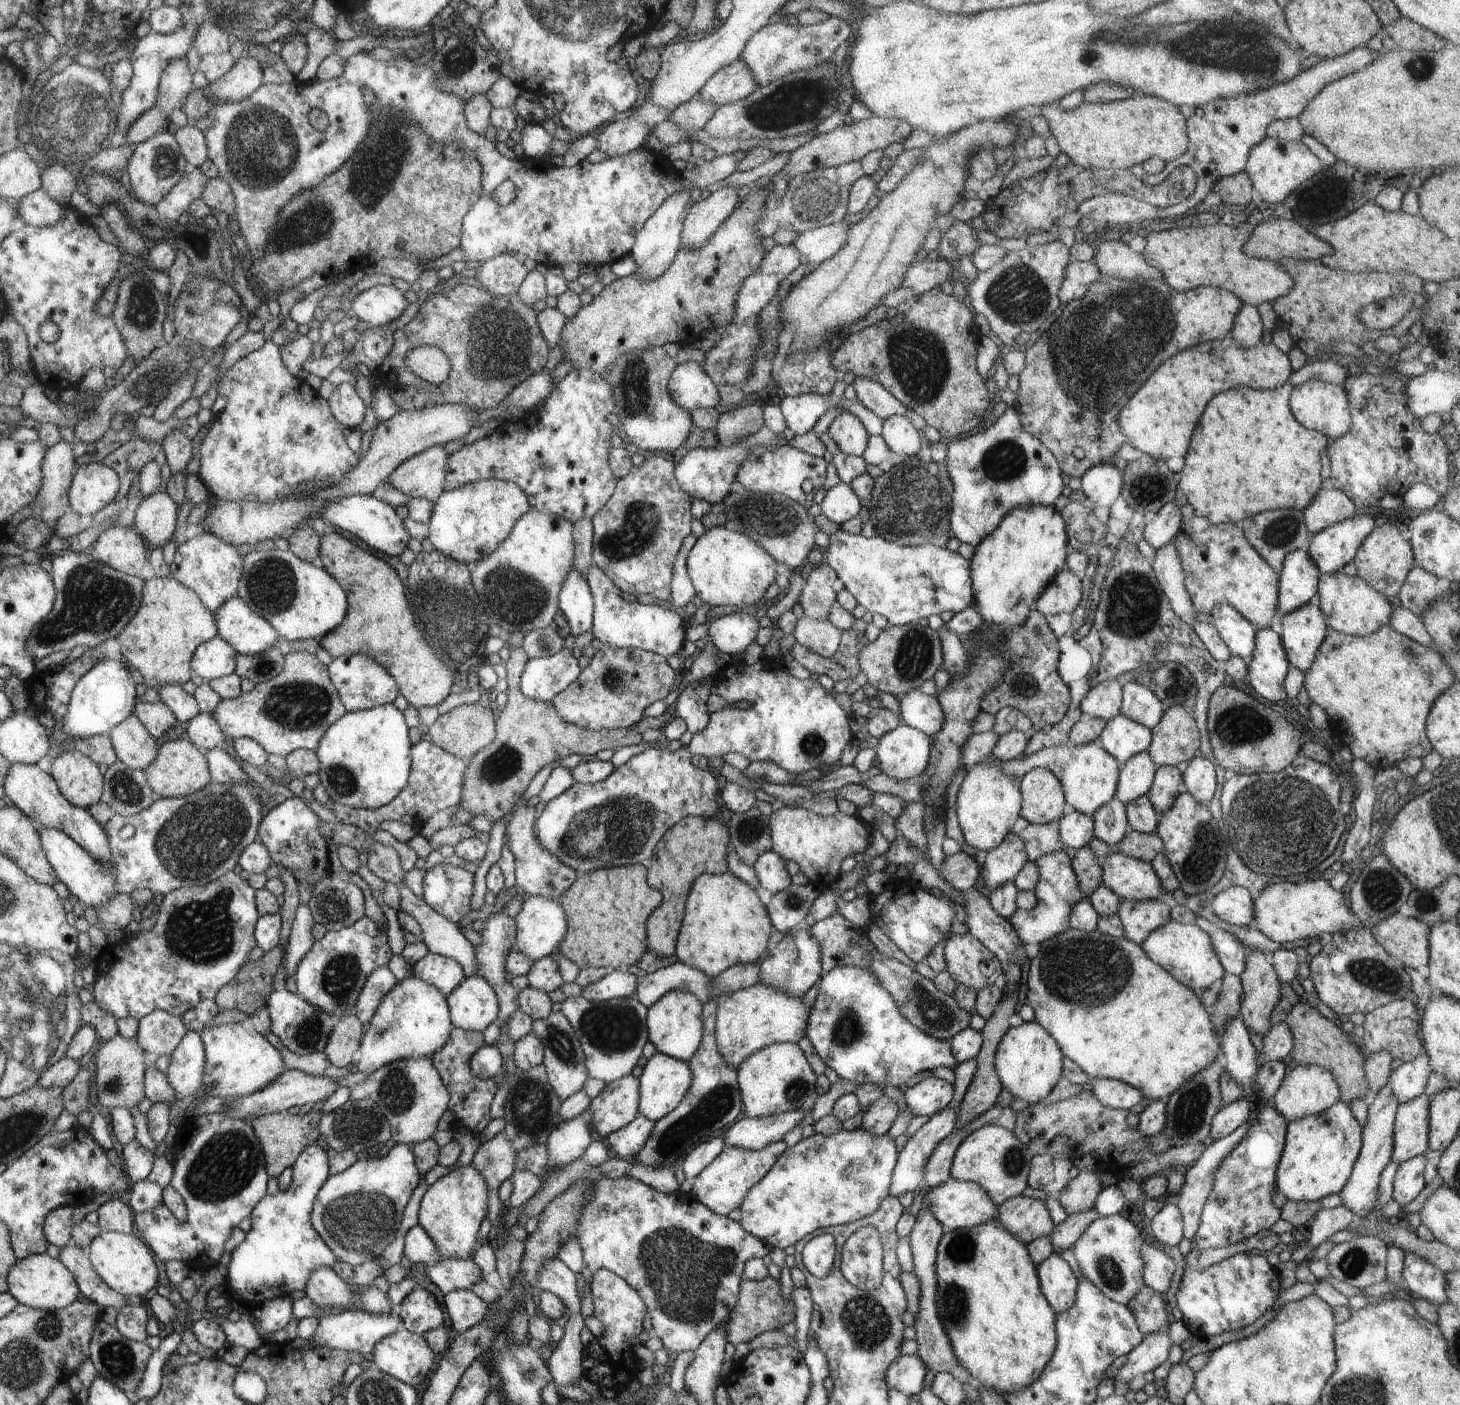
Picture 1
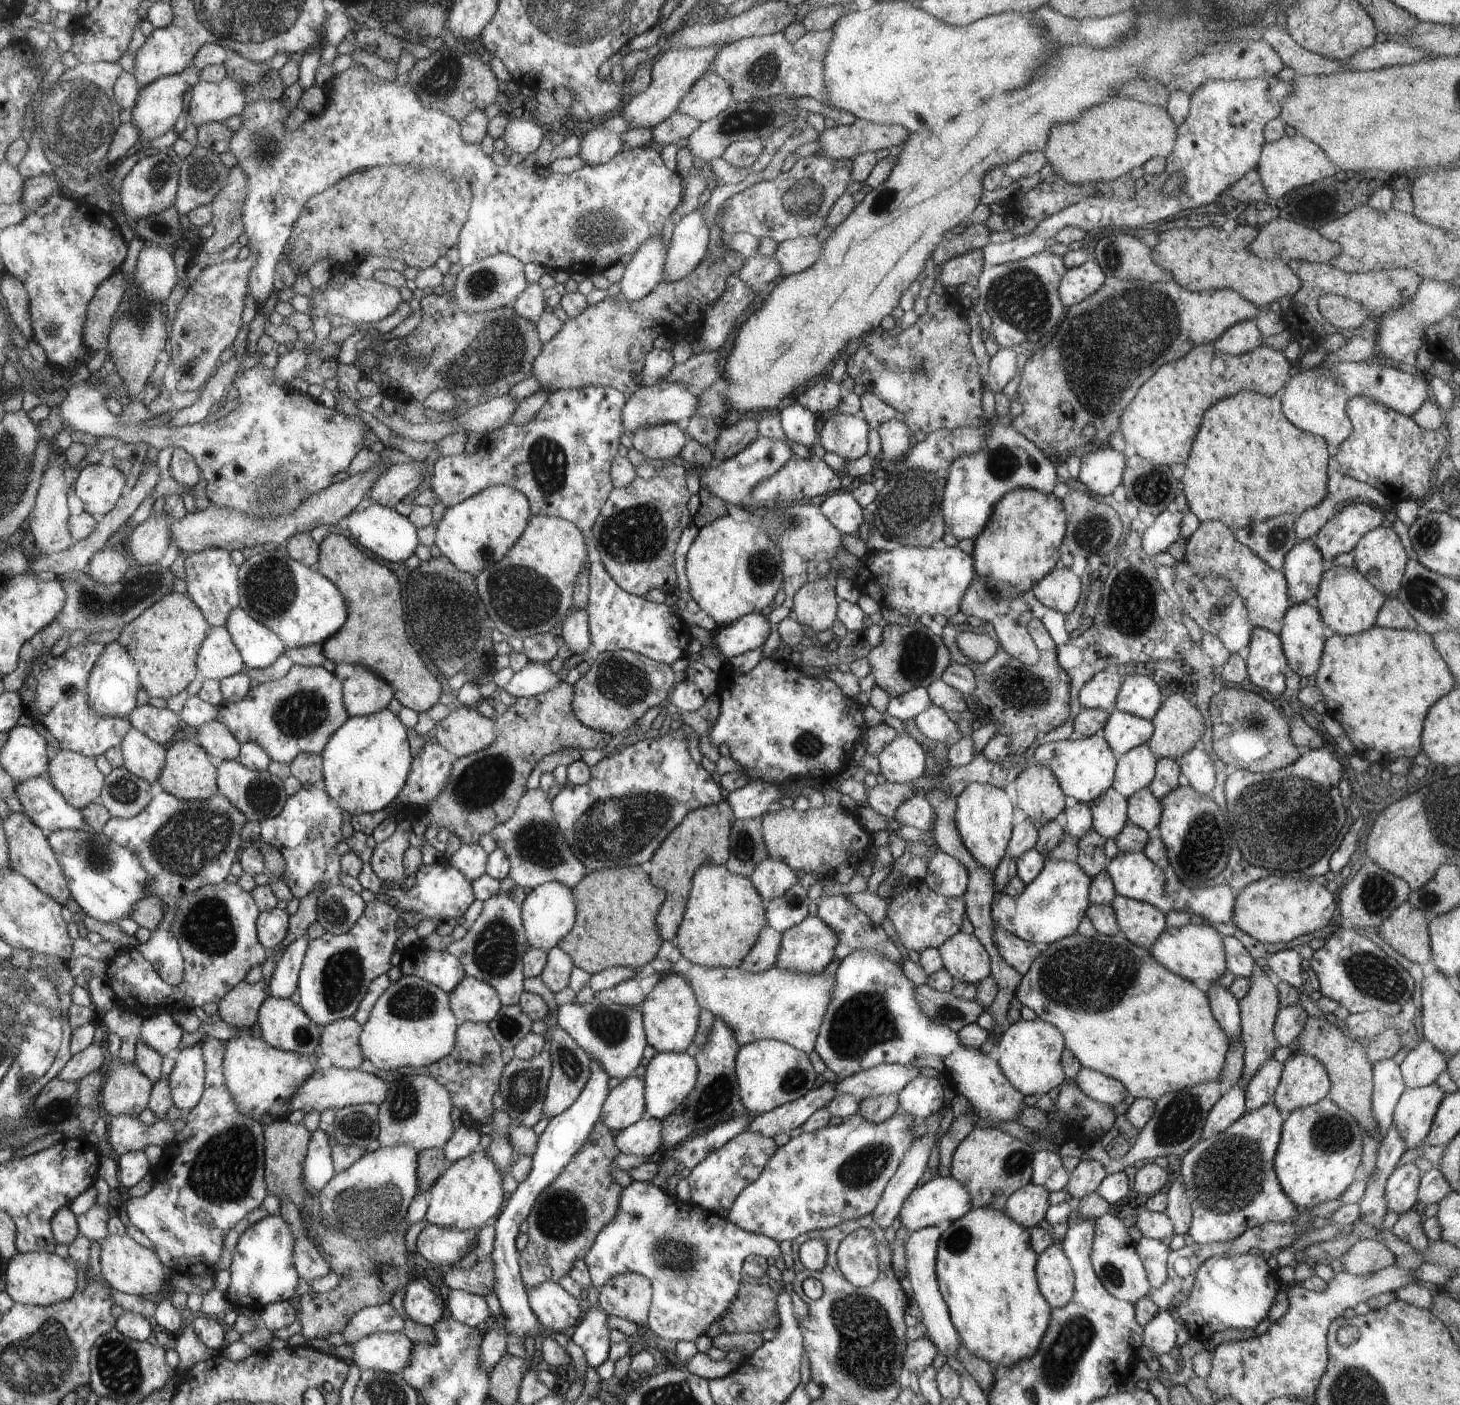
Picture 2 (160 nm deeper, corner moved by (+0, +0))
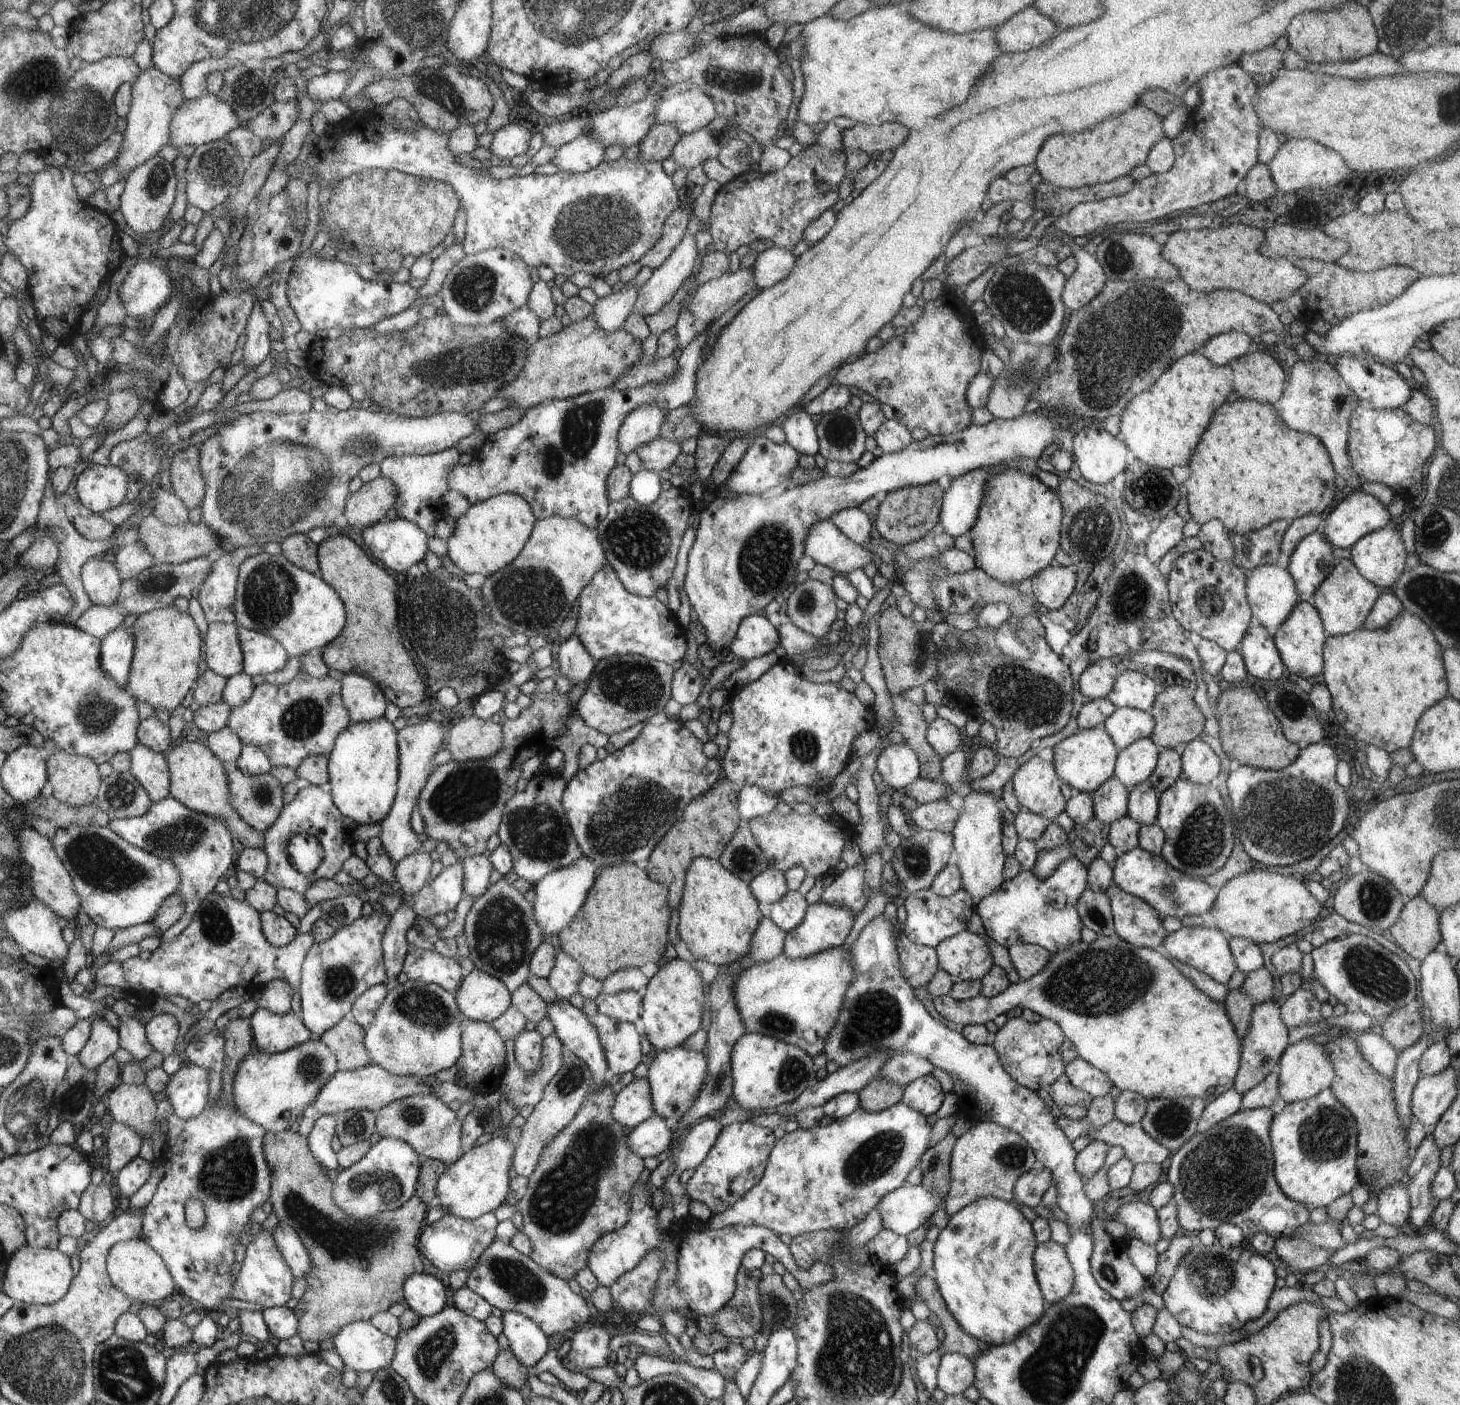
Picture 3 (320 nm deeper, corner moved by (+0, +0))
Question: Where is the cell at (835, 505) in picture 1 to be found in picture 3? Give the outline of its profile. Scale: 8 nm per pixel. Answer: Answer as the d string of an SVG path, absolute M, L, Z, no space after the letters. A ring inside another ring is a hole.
M858 507L844 508L832 514L829 520L856 544L868 544L872 538L870 518Z

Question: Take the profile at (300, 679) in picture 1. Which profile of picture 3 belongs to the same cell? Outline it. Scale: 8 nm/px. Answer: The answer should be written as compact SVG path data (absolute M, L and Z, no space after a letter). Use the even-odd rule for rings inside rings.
M304 671L298 672L296 678L286 684L255 686L253 696L240 707L231 709L224 702L200 706L194 712L193 722L208 734L228 726L243 745L258 746L268 756L271 766L296 769L308 756L328 757L336 738L351 725L351 714L343 702L342 688L341 682L328 675L313 678Z

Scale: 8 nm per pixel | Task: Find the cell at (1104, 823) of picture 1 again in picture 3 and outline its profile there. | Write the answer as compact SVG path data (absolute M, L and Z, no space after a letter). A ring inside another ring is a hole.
M1112 776L1090 793L1094 801L1094 818L1102 824L1114 824L1116 820L1127 815L1127 798L1129 789Z

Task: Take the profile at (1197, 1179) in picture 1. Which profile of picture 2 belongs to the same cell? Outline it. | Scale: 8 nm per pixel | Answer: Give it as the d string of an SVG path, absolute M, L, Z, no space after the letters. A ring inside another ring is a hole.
M1174 1177L1167 1187L1167 1191L1168 1196L1165 1213L1170 1220L1173 1220L1175 1233L1186 1234L1192 1222L1193 1210L1185 1196L1185 1188L1181 1180Z

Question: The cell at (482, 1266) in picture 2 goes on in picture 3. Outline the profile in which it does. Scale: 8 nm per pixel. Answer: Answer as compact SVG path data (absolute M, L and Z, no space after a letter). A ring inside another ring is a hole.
M494 1240L479 1258L476 1267L468 1274L466 1288L475 1291L491 1306L504 1312L518 1312L536 1322L548 1337L564 1334L568 1330L580 1330L590 1323L590 1306L586 1300L572 1292L569 1282L540 1268L528 1255L520 1254L511 1244Z

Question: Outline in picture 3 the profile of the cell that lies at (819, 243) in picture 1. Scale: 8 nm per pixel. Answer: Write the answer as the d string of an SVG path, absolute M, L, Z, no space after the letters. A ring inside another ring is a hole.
M774 245L770 250L762 252L751 267L754 272L754 287L761 290L770 289L774 284L788 278L798 260L798 256L792 251L790 248Z

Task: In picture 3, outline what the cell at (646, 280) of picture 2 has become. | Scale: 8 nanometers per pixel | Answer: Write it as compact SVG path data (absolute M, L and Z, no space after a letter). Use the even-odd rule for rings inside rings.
M624 285L620 292L614 292L611 296L597 301L594 307L594 318L596 324L600 324L602 330L612 332L623 327L629 314L634 311L638 300L640 287Z

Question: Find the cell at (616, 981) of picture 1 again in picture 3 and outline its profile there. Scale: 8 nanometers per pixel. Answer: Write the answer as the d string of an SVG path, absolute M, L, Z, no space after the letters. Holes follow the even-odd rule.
M623 991L617 994L600 994L595 999L596 1007L600 1014L612 1016L621 1022L634 1023L638 1016L643 1014L642 998L638 992Z

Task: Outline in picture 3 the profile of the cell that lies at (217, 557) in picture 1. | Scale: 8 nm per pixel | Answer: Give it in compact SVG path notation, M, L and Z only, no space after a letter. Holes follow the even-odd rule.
M262 546L240 547L212 561L210 572L199 588L198 602L210 623L232 624L236 620L235 600L239 569L248 558L263 551Z

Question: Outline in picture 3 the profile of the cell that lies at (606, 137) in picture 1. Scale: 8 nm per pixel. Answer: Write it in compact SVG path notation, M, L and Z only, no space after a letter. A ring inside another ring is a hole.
M590 134L578 136L572 142L558 149L554 162L560 171L586 173L593 170L604 160L607 147L594 140Z

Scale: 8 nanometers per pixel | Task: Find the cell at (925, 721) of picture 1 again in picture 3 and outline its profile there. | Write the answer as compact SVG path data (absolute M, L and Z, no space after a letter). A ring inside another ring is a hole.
M935 718L927 724L926 739L928 743L943 758L962 749L964 738L963 730L943 718Z

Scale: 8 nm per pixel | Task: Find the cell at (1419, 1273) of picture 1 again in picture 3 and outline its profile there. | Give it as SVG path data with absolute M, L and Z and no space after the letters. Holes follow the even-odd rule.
M1429 1133L1424 1142L1416 1148L1414 1160L1406 1170L1406 1191L1410 1200L1411 1210L1408 1223L1414 1230L1430 1223L1434 1210L1438 1207L1438 1200L1432 1194L1432 1180L1440 1166L1440 1151Z

